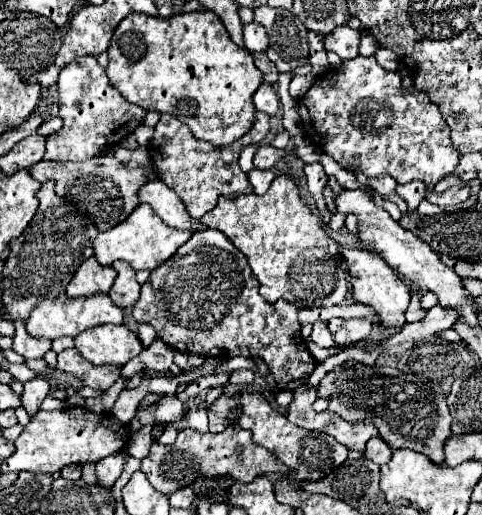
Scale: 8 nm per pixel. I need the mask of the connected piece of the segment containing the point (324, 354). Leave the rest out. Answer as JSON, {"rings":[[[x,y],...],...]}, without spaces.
{"rings":[[[309,342],[309,352],[311,352],[311,356],[313,356],[317,362],[323,362],[325,358],[329,358],[329,356],[333,356],[333,354],[337,354],[337,352],[341,352],[341,350],[339,350],[339,348],[335,348],[335,350],[325,350],[325,348],[319,348],[317,344]]]}

